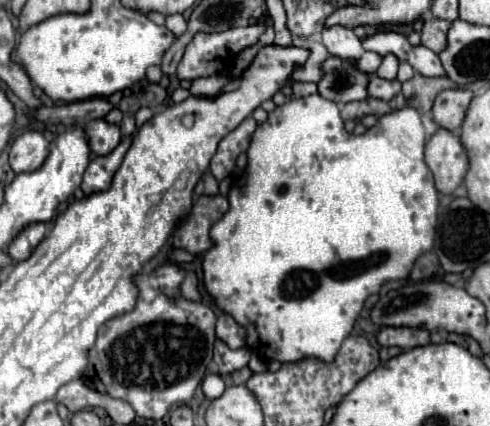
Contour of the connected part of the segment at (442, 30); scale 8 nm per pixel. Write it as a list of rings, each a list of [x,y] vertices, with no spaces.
[[[427,20],[421,30],[421,44],[433,52],[443,52],[447,48],[447,32],[451,28],[451,22],[447,20]]]

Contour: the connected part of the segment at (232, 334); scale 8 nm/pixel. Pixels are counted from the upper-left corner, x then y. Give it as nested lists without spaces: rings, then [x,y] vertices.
[[[221,314],[217,318],[217,326],[215,326],[215,334],[219,340],[223,340],[231,350],[243,348],[245,346],[245,330],[227,314]]]

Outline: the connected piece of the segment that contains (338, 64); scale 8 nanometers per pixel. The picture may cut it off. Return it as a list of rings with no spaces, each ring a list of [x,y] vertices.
[[[329,58],[323,62],[325,76],[321,78],[319,94],[333,102],[353,102],[367,98],[369,76],[359,72],[353,62],[341,58]]]

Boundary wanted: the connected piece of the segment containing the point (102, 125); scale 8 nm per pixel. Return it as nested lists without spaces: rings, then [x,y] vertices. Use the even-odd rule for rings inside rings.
[[[93,120],[87,128],[87,138],[95,156],[107,156],[121,142],[121,130],[117,124],[109,124],[105,120]]]

